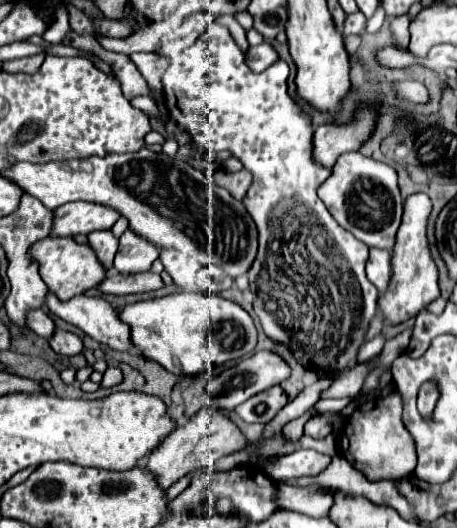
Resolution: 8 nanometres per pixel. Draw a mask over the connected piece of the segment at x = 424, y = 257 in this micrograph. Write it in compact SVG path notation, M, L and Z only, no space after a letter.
M412 194L404 202L404 216L402 224L396 234L396 246L394 246L394 258L392 258L392 282L384 296L380 296L380 312L384 318L392 324L404 322L412 316L416 316L420 310L424 310L432 300L440 296L438 286L438 268L430 254L430 244L426 236L428 218L432 212L432 202L428 194Z

